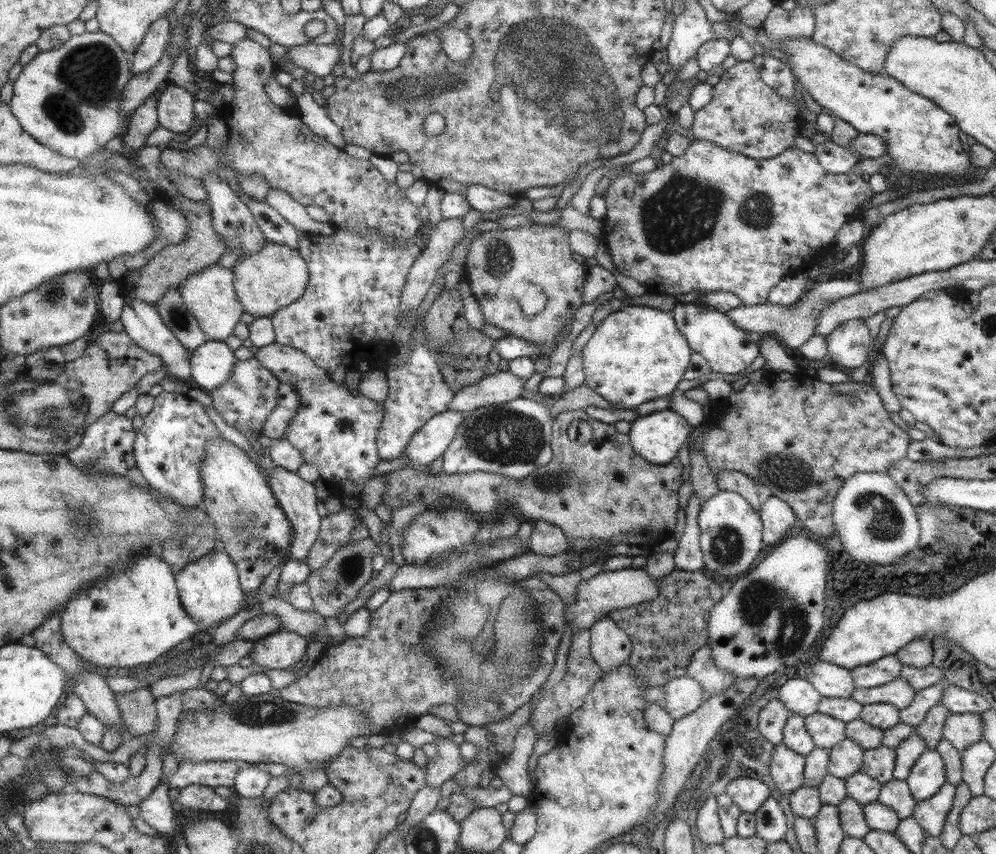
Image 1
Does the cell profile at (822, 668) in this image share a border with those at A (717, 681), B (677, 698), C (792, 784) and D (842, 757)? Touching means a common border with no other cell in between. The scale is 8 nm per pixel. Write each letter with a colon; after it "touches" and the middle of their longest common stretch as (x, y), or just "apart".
A: apart
B: apart
C: apart
D: apart

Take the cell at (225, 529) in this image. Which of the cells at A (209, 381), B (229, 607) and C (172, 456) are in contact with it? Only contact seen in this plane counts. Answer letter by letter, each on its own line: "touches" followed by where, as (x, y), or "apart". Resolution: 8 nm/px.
A: apart
B: touches (237, 569)
C: touches (201, 468)

